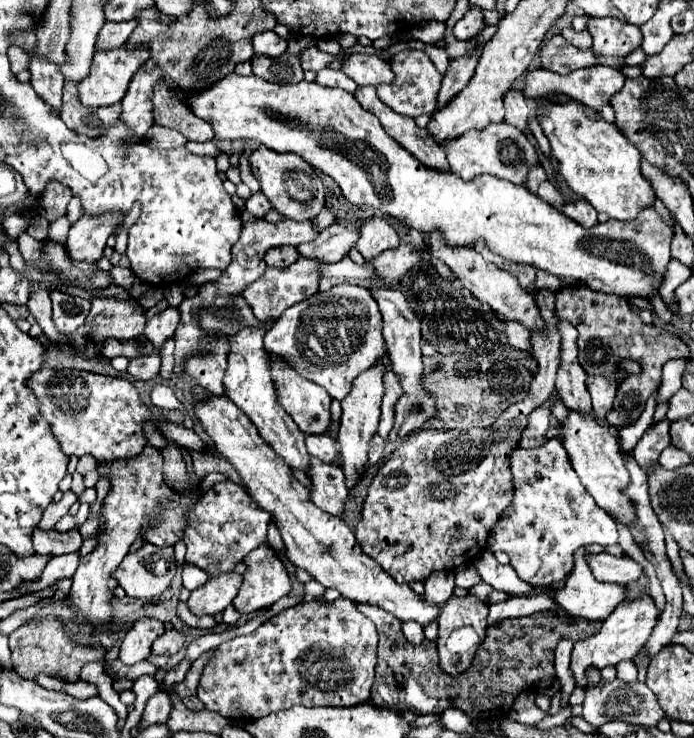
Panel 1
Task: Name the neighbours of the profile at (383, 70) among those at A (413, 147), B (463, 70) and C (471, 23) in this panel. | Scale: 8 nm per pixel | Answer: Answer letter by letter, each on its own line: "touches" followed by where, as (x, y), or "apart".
A: touches (367, 85)
B: apart
C: apart

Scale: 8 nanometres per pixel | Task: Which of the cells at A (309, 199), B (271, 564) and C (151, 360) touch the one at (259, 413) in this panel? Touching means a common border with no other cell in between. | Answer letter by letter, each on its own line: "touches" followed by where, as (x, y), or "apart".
A: apart
B: apart
C: apart

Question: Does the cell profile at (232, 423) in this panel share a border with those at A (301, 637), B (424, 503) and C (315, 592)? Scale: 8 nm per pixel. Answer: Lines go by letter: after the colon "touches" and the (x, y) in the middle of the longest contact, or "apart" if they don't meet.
A: touches (348, 598)
B: touches (376, 561)
C: touches (320, 583)

